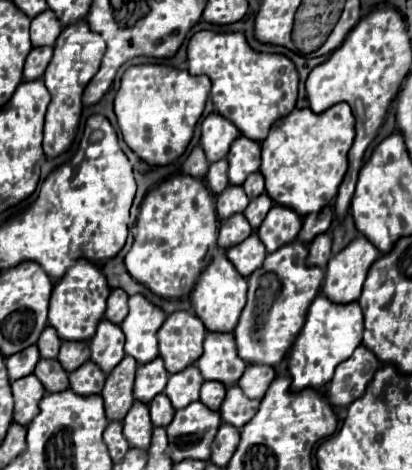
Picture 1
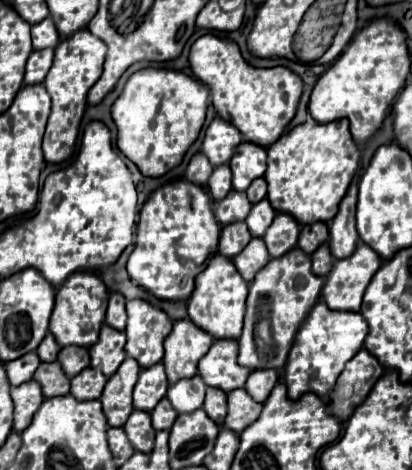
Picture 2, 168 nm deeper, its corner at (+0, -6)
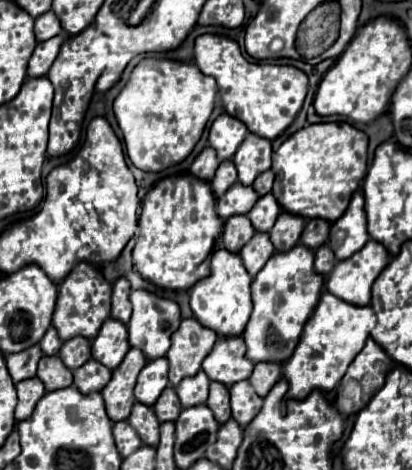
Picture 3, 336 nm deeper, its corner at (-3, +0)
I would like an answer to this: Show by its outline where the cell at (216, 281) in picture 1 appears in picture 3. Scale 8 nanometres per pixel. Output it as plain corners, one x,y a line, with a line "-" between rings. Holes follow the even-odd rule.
215,250
211,256
211,274
203,280
199,280
189,292
191,292
191,310
195,318
217,332
217,336
241,336
245,330
253,304
251,304
251,276
247,274
239,254
233,254
229,250

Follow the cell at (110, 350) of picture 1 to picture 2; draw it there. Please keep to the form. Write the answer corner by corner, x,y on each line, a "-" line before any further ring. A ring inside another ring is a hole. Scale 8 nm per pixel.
104,324
100,330
100,340
94,346
90,346
92,368
100,368
104,376
112,376
126,358
124,344
126,344
126,334

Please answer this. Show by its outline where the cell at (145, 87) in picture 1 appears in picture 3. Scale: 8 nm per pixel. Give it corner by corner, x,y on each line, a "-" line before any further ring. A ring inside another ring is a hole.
143,58
131,72
129,82
119,92
119,96
113,102
113,112
119,122
119,128
123,132
127,156
139,170
145,172
161,172
169,166
175,166
183,162
195,144
199,142
205,124
213,112
215,106
215,80
205,76
195,64
183,64
173,60
159,60
159,58

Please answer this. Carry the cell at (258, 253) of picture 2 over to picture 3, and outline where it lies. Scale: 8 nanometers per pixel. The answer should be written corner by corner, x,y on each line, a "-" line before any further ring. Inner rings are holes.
255,232
255,236
243,246
239,256
241,256
247,272
251,276
255,276
265,266
265,262
271,258
273,252
275,252
275,248
273,248
273,244
269,240
269,234

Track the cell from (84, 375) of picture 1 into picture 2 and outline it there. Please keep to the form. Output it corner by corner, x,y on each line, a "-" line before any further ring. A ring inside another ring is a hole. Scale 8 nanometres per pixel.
84,368
84,372
72,378
70,394
76,400
96,400
100,398
106,382
108,378
98,368

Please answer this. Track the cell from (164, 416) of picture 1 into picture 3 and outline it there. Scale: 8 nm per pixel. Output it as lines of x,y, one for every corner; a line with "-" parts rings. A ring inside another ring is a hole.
167,386
163,390
163,394
155,402
153,410
155,410
159,422
175,422
177,420
179,412
181,412
181,402
179,402
179,398
171,386

